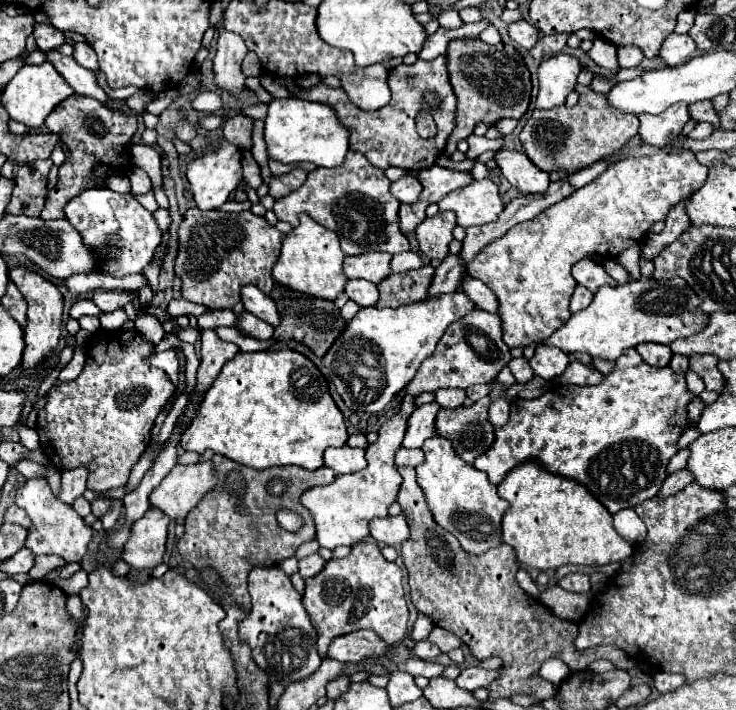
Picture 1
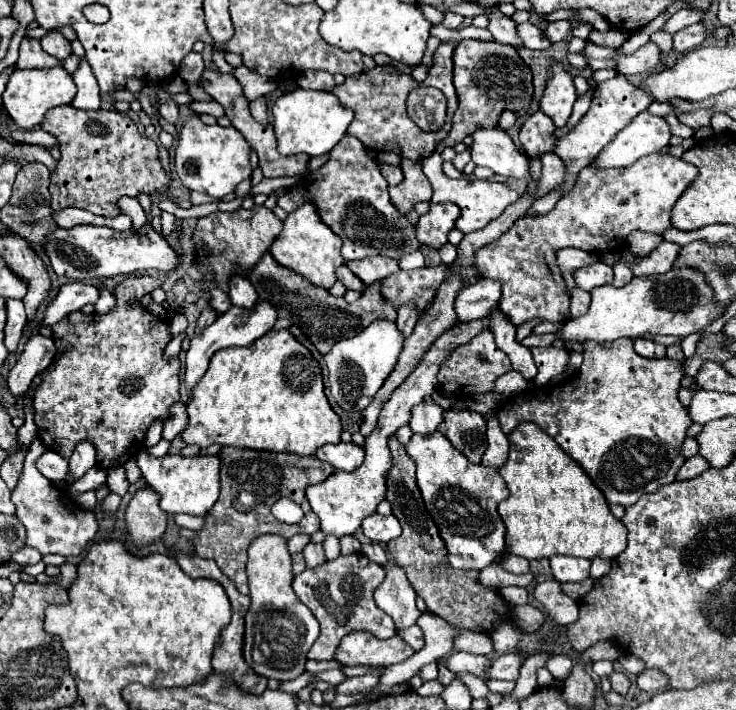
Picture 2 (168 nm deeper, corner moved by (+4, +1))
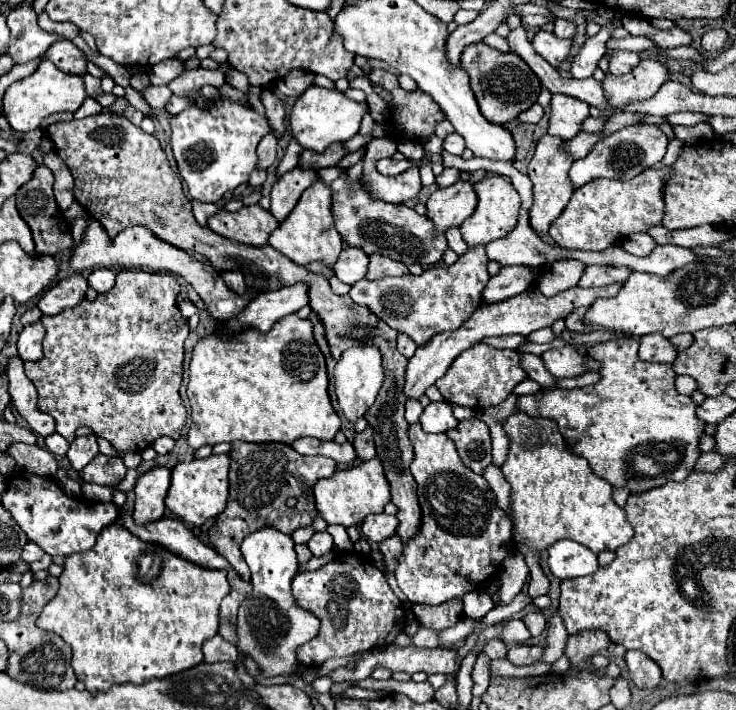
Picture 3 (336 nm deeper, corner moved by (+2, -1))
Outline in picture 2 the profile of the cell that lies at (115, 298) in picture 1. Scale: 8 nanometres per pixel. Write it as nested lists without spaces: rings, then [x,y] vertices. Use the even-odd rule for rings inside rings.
[[[71,281],[59,287],[57,297],[47,305],[45,313],[45,325],[53,325],[61,321],[65,315],[79,311],[87,303],[95,303],[99,299],[99,291],[91,283],[81,283],[81,281]]]

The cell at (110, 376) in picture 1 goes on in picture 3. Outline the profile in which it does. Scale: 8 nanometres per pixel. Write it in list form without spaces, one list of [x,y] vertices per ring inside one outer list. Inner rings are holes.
[[[123,269],[117,273],[115,287],[109,293],[97,295],[95,301],[83,299],[73,309],[41,319],[45,327],[45,357],[37,363],[27,361],[25,375],[37,387],[39,411],[55,419],[55,433],[63,435],[71,443],[75,431],[85,425],[93,429],[95,435],[105,437],[119,453],[141,453],[161,435],[179,439],[187,419],[179,387],[183,375],[183,343],[189,335],[189,327],[187,319],[177,309],[177,293],[179,283],[169,273]]]

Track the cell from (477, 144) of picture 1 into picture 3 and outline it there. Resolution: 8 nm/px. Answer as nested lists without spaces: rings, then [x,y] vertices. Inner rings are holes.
[[[445,167],[443,175],[441,175],[441,177],[437,177],[435,181],[437,181],[437,185],[439,185],[439,187],[449,187],[449,185],[457,183],[457,181],[459,181],[459,177],[461,177],[461,171],[459,171],[459,169]]]

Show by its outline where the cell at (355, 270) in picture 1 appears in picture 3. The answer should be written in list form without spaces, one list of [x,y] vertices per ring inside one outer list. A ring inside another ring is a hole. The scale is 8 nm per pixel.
[[[371,255],[365,279],[375,281],[375,279],[383,279],[387,275],[405,275],[405,273],[409,273],[409,269],[403,263],[393,261],[385,255]]]

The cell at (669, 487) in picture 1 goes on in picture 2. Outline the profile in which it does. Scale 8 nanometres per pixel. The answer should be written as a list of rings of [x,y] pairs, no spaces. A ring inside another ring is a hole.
[[[695,455],[695,457],[691,457],[691,459],[687,459],[687,461],[685,461],[683,469],[679,469],[679,477],[677,477],[677,481],[693,479],[693,477],[697,477],[699,473],[703,473],[703,471],[707,471],[707,469],[709,469],[707,459],[705,459],[705,457]]]

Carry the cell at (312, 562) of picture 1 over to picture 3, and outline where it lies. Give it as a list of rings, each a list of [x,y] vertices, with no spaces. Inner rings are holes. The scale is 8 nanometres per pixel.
[[[315,533],[313,539],[307,543],[307,547],[311,549],[311,553],[313,553],[315,557],[323,557],[323,555],[327,555],[327,553],[331,551],[333,539],[331,539],[329,533]]]

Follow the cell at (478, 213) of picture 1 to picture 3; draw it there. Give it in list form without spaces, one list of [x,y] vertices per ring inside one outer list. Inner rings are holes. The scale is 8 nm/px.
[[[501,175],[485,177],[479,183],[475,183],[473,189],[475,189],[475,195],[477,195],[477,207],[475,207],[473,215],[467,217],[459,227],[467,245],[469,247],[487,245],[489,241],[495,241],[495,239],[509,235],[513,231],[513,227],[517,225],[517,215],[519,215],[519,205],[521,205],[519,193],[511,185],[511,181],[507,177],[501,177]]]

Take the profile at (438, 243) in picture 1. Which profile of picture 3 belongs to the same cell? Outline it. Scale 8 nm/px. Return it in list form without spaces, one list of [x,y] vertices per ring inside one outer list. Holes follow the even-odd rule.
[[[457,181],[451,187],[435,191],[427,201],[427,219],[435,223],[437,231],[445,233],[451,227],[459,227],[475,209],[477,197],[469,181]]]

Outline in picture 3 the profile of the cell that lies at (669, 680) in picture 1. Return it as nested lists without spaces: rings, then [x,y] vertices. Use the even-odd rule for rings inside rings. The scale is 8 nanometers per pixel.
[[[629,651],[625,655],[625,663],[629,667],[629,675],[631,675],[633,683],[639,689],[655,689],[655,687],[659,687],[661,669],[649,657],[645,657],[645,655],[637,653],[637,651]]]

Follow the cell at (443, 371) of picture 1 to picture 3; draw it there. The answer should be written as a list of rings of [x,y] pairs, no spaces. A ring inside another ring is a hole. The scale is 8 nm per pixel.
[[[477,343],[469,351],[463,351],[455,361],[453,367],[435,383],[447,403],[457,403],[465,407],[493,407],[505,401],[513,387],[523,381],[527,375],[519,365],[519,353],[513,349],[495,349],[485,343]]]

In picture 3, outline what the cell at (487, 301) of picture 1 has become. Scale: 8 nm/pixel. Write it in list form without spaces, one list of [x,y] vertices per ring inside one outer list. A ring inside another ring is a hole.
[[[519,353],[521,357],[521,367],[527,371],[527,377],[541,383],[541,387],[545,389],[551,389],[553,383],[555,383],[555,377],[545,369],[541,357],[533,355],[533,353]]]

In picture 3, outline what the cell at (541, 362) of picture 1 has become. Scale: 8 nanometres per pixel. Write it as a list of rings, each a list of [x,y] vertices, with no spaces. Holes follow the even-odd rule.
[[[561,347],[549,349],[541,355],[545,367],[555,377],[577,377],[585,373],[583,357],[575,351],[575,347]]]

